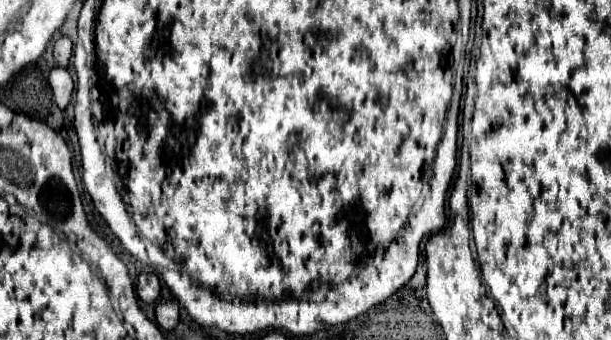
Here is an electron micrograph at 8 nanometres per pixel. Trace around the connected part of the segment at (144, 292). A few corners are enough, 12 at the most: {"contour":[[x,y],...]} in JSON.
{"contour":[[141,273],[137,295],[145,303],[155,303],[161,283],[155,273]]}

